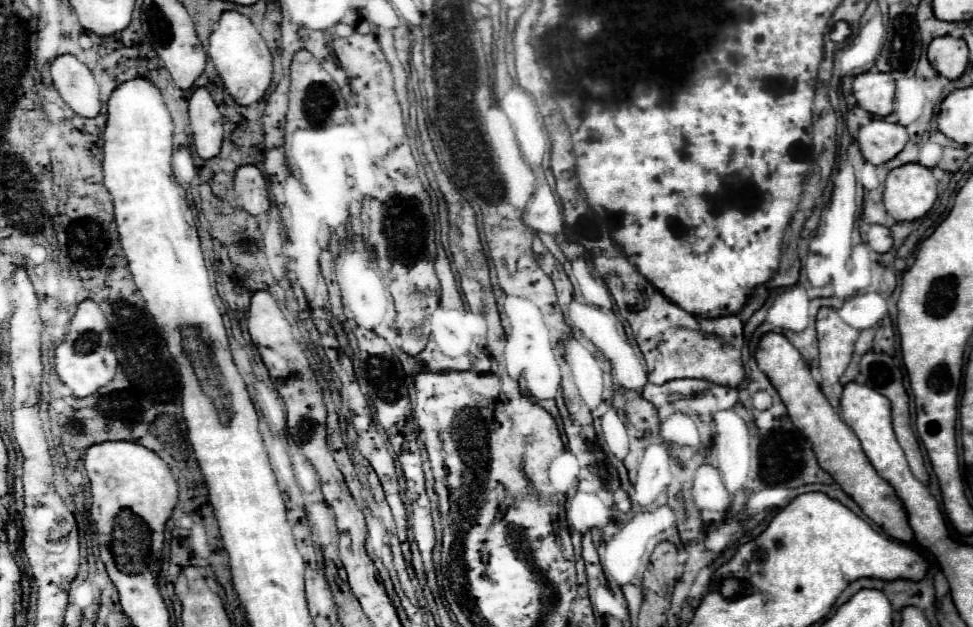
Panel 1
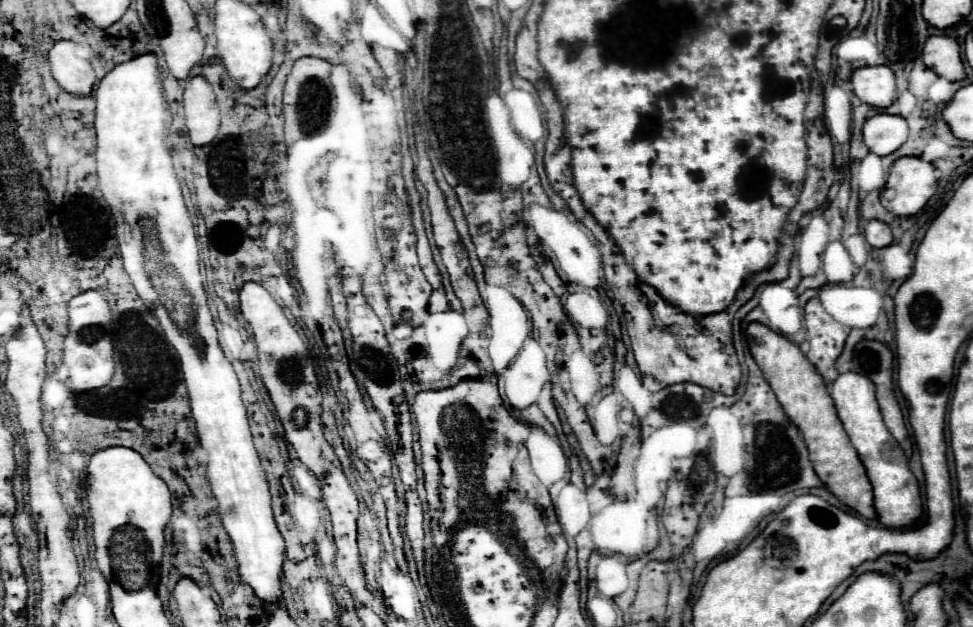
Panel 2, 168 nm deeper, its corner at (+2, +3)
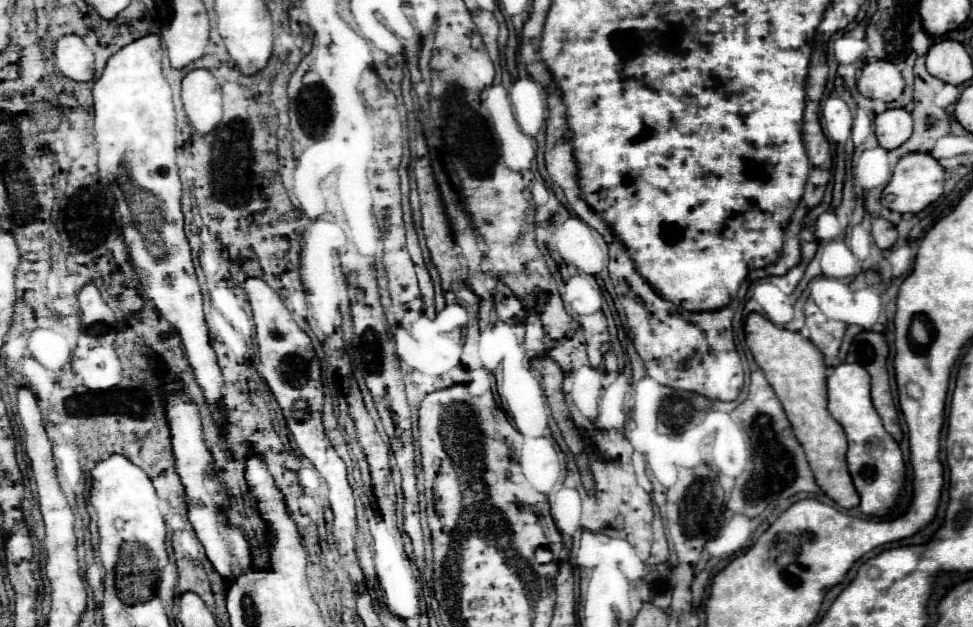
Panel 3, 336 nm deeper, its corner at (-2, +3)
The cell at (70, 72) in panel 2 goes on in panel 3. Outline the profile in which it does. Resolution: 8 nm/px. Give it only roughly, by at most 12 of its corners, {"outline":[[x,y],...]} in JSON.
{"outline":[[79,35],[57,41],[55,65],[73,81],[91,81],[95,57]]}

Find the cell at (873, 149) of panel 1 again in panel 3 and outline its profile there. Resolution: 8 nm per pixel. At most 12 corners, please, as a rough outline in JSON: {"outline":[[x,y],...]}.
{"outline":[[887,109],[875,117],[879,145],[897,149],[913,131],[911,113]]}

